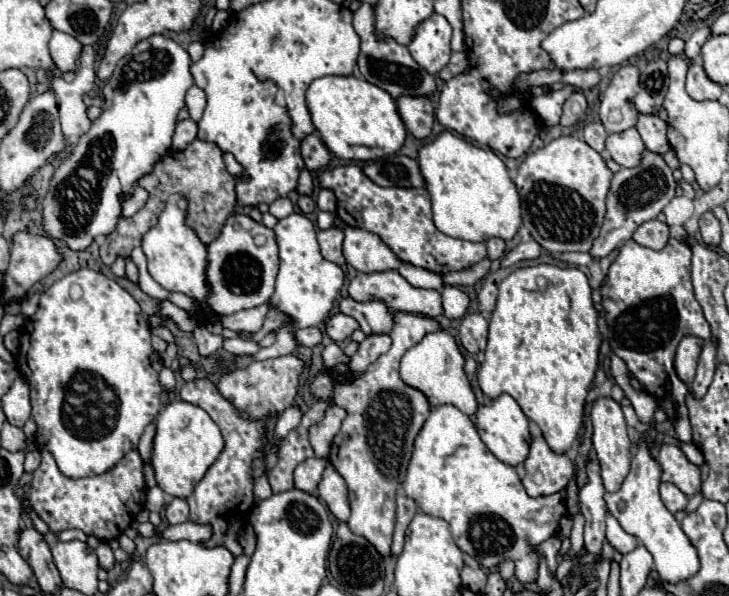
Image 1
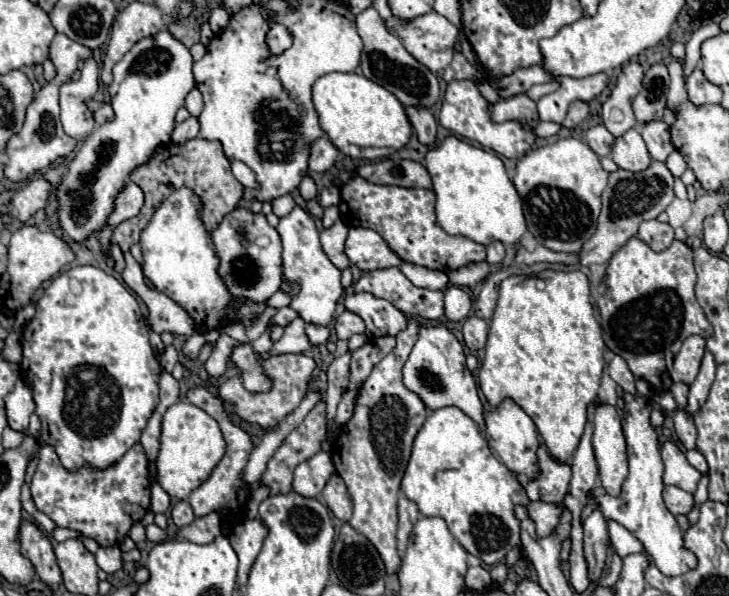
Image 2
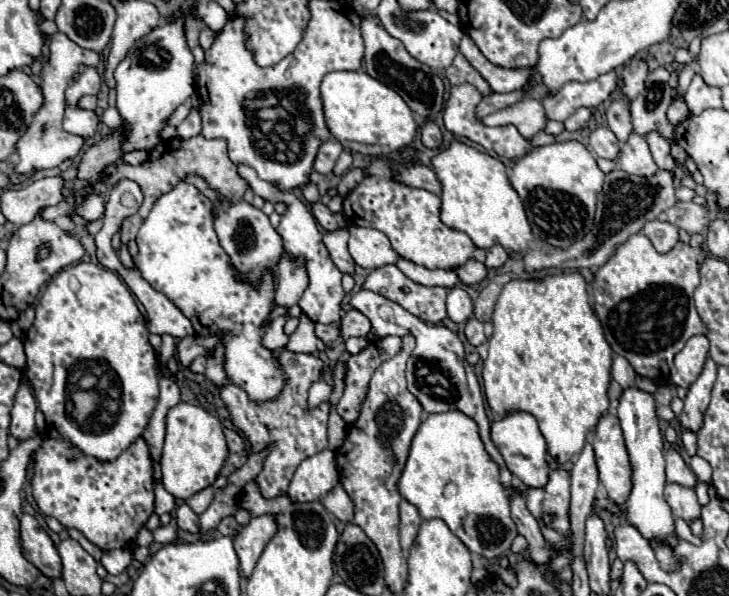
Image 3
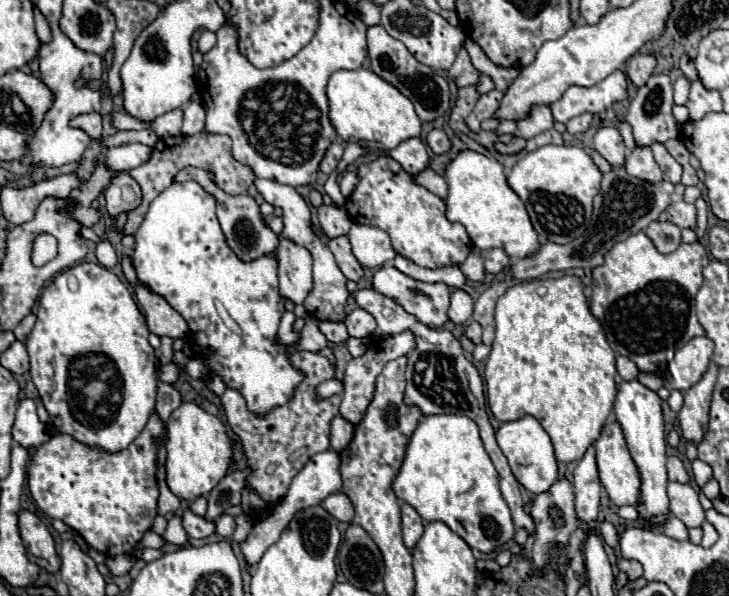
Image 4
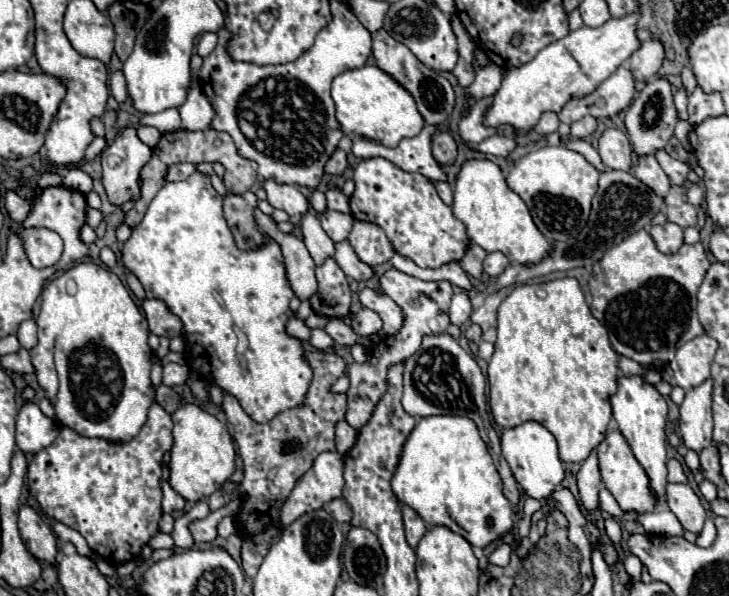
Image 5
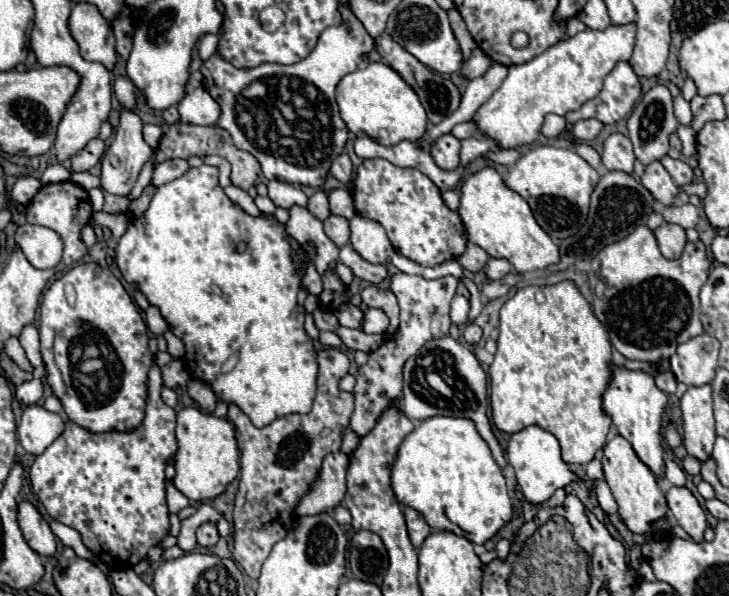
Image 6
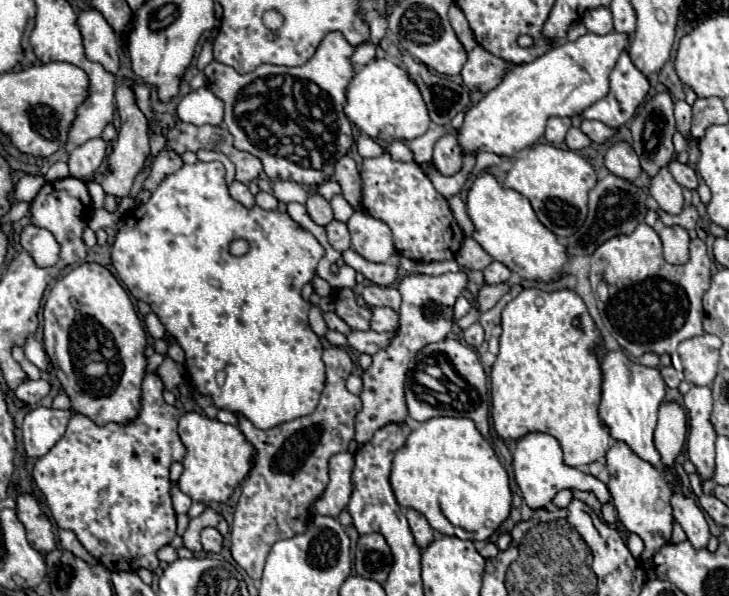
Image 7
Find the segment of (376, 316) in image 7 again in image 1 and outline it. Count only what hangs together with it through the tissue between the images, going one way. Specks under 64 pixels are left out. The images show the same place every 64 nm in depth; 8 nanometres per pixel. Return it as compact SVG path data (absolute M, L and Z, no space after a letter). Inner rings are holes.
M332 314L326 322L324 322L324 334L330 336L334 342L342 342L346 338L350 338L350 334L358 328L356 320L352 320L350 316L344 314Z

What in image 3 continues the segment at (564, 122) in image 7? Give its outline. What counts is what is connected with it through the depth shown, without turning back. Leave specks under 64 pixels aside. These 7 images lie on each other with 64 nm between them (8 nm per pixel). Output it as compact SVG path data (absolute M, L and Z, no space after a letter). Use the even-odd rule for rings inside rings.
M524 98L494 114L488 114L484 118L484 124L488 124L488 126L514 124L524 138L532 138L534 134L538 134L544 128L546 116L544 116L544 108L538 100Z

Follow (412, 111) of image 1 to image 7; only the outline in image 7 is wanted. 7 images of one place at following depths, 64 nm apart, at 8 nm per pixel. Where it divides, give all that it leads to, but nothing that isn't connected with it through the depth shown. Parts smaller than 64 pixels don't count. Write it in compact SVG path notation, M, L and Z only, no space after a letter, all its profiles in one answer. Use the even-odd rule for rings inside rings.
M446 134L436 142L432 162L446 176L456 174L462 168L462 148L454 134Z

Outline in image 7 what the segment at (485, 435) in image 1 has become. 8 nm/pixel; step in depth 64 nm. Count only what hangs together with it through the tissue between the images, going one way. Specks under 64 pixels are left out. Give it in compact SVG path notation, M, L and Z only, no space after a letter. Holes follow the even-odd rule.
M528 432L522 438L518 438L514 452L512 452L512 464L514 464L514 476L516 476L516 482L522 490L524 502L534 510L548 506L552 502L552 498L556 496L556 492L560 492L564 488L592 490L602 504L610 502L610 492L604 482L600 482L598 478L594 478L590 474L580 472L578 468L570 468L562 462L562 448L560 448L558 440L550 434Z

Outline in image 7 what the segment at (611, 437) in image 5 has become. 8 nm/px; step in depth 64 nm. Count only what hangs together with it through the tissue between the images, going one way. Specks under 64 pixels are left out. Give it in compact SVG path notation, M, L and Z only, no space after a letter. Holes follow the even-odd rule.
M614 442L608 452L606 452L606 466L610 474L610 494L612 494L612 504L618 510L620 522L626 526L628 532L634 532L642 538L644 542L644 554L642 562L646 566L652 566L652 552L660 548L660 544L666 544L672 534L672 506L670 506L670 496L672 496L672 486L674 478L672 472L674 468L666 468L664 474L660 474L652 464L644 462L638 458L632 448L626 442Z

